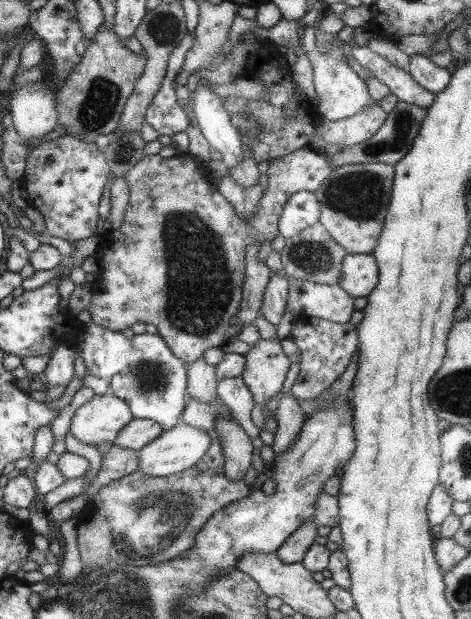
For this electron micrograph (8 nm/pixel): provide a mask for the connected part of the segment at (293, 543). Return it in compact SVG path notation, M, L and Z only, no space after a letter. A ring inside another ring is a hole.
M315 521L302 524L301 528L289 536L276 551L277 557L283 563L302 563L305 552L316 543L317 530Z

